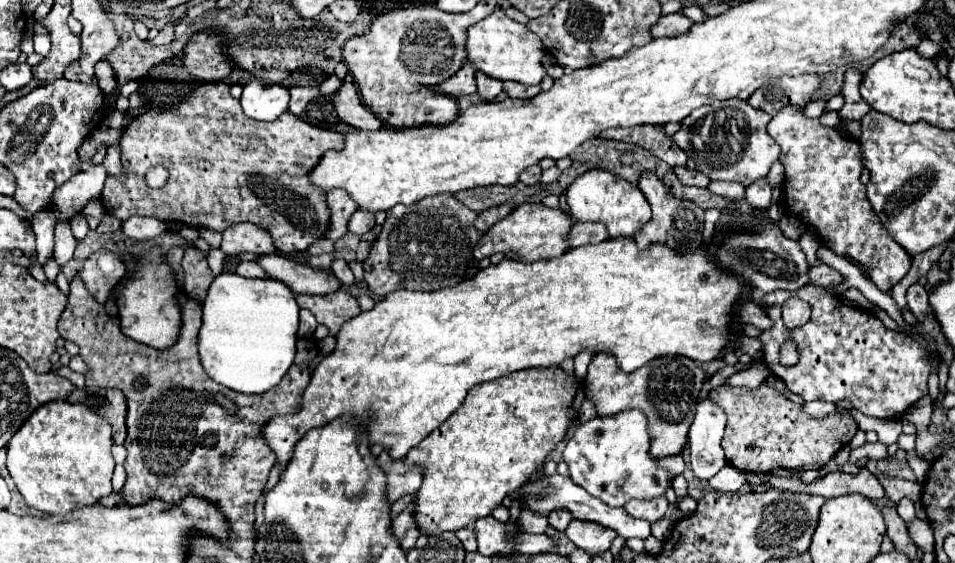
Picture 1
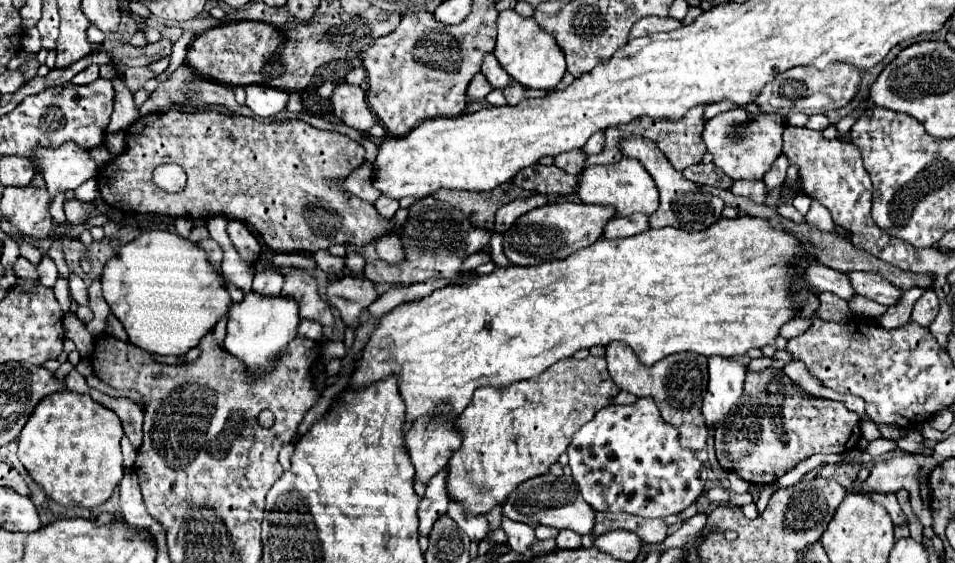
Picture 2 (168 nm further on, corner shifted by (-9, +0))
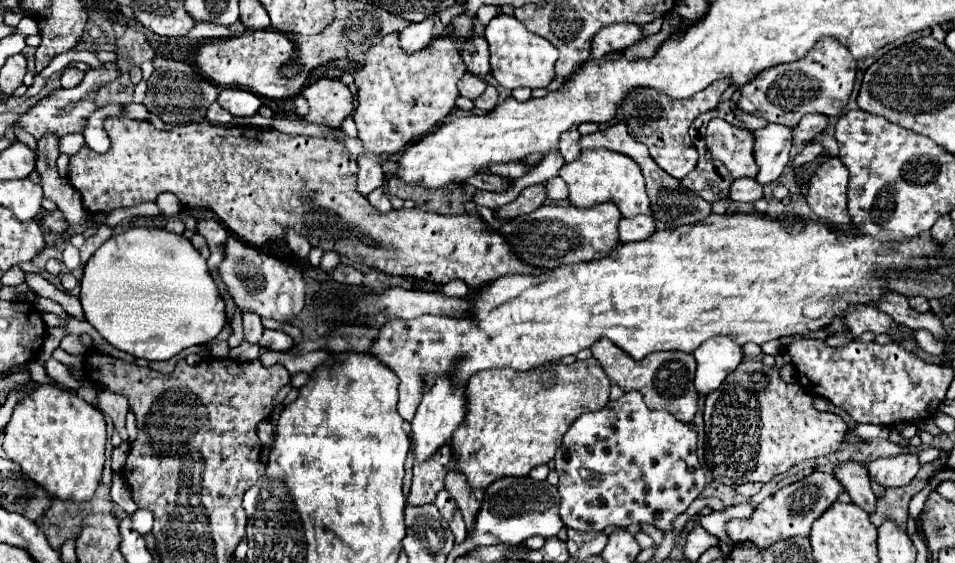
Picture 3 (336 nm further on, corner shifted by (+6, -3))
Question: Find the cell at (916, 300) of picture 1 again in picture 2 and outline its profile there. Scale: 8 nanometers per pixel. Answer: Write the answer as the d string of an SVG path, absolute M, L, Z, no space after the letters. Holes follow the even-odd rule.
M927 289L927 291L917 299L917 303L915 303L915 307L913 307L911 319L917 321L917 323L923 325L923 327L929 327L929 325L933 323L933 319L937 317L937 313L939 313L939 297L937 297L937 293L935 293L933 289Z

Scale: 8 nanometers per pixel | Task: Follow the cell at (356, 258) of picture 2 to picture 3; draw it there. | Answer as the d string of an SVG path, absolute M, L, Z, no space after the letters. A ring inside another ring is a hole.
M324 252L322 262L320 262L320 268L322 268L324 272L330 274L338 264L340 264L340 254L338 254L338 252Z

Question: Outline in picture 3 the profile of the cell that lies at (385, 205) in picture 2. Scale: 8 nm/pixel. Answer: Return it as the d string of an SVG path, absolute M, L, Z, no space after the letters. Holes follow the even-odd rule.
M382 188L372 190L366 198L368 198L368 200L370 200L370 204L372 204L376 210L380 210L380 212L388 212L388 210L392 210L390 200L388 200L388 196L386 196L386 192L384 192Z

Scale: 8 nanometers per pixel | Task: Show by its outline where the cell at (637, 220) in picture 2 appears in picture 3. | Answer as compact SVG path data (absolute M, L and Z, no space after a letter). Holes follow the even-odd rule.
M636 216L636 218L622 218L618 232L620 232L620 242L638 242L646 240L656 232L656 218L652 216Z

